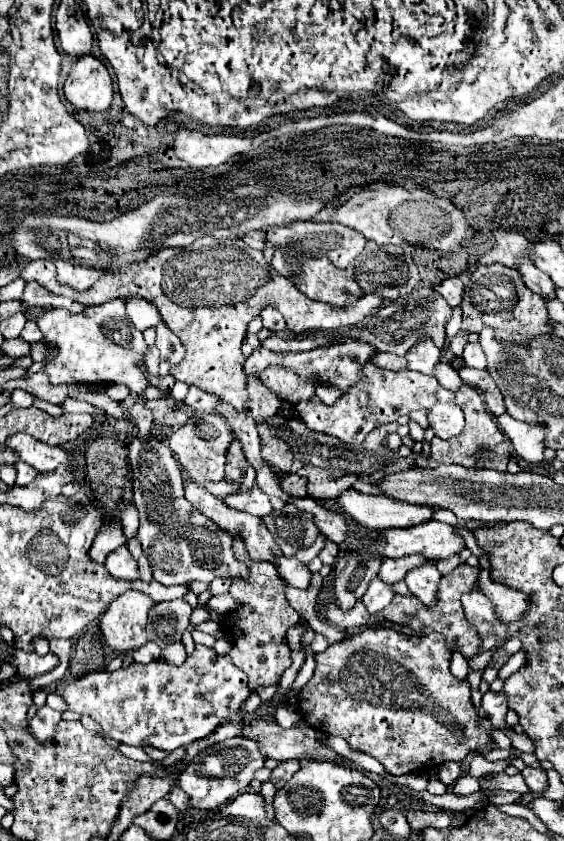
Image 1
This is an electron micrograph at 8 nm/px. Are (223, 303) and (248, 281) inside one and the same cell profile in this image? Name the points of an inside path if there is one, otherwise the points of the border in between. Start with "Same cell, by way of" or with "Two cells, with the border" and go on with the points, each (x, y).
Same cell, by way of (235, 290)

